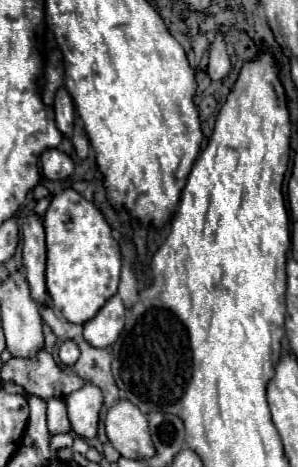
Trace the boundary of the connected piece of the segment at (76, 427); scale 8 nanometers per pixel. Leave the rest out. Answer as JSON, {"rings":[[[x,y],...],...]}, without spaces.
{"rings":[[[85,384],[83,388],[71,392],[65,404],[71,430],[81,438],[95,438],[99,424],[99,410],[103,404],[101,390],[93,384]]]}

